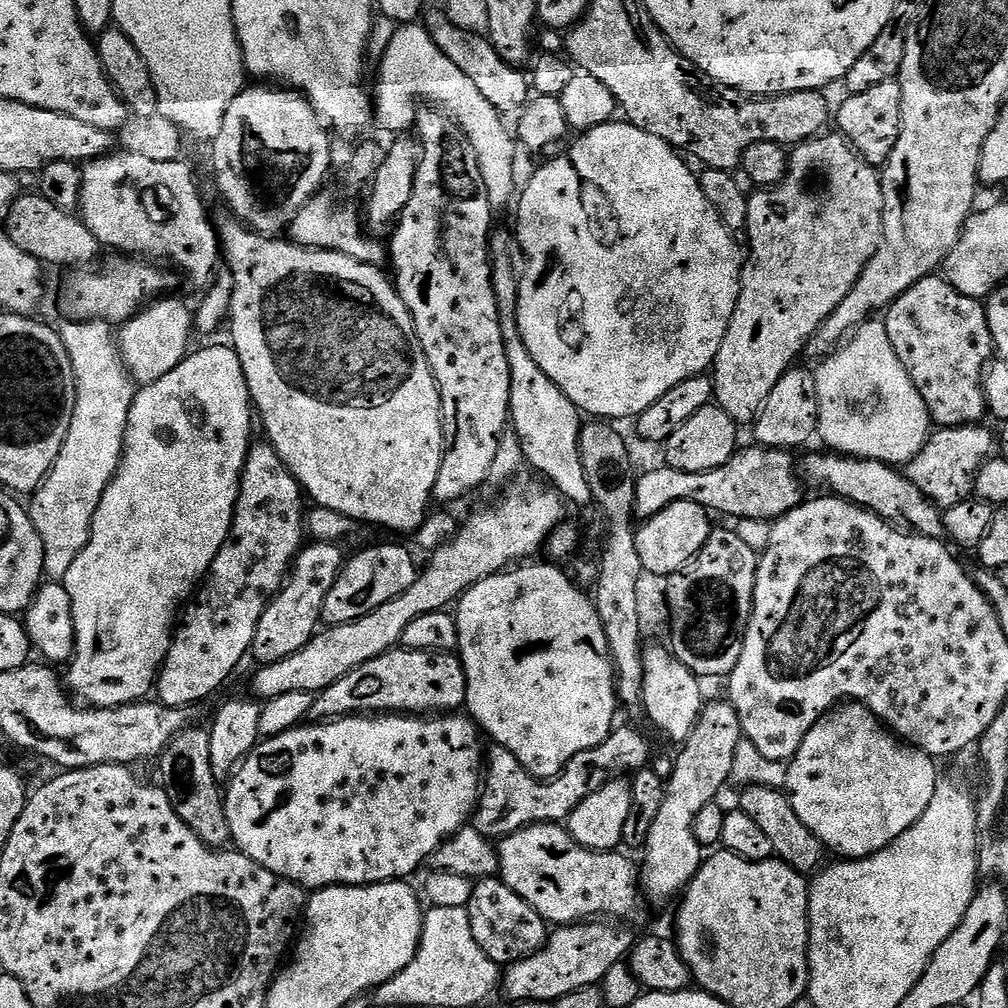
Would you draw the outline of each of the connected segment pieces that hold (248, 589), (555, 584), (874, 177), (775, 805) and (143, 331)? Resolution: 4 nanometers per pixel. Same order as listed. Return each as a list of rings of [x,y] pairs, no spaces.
[[[267,442],[253,443],[248,449],[244,473],[240,479],[240,493],[236,499],[236,512],[232,515],[232,528],[228,532],[218,558],[199,585],[198,591],[187,601],[172,634],[172,645],[160,667],[154,692],[159,703],[167,708],[191,709],[191,704],[212,696],[228,680],[228,675],[240,664],[240,659],[252,651],[252,635],[258,630],[258,618],[266,606],[284,587],[292,571],[292,562],[306,544],[305,493],[292,477],[287,466]]]
[[[528,562],[523,566],[513,567],[511,570],[505,570],[496,573],[494,576],[487,576],[485,580],[480,580],[476,584],[472,584],[469,588],[460,595],[460,599],[456,601],[454,605],[454,615],[456,618],[456,625],[458,626],[458,642],[456,648],[458,649],[458,655],[462,666],[466,670],[466,712],[471,719],[475,720],[481,733],[485,737],[489,736],[489,741],[492,744],[501,744],[506,750],[510,750],[510,754],[514,754],[514,758],[518,758],[518,762],[522,762],[522,766],[531,776],[537,776],[540,780],[552,780],[555,776],[560,775],[564,771],[564,767],[570,762],[570,758],[574,758],[574,754],[582,754],[582,750],[590,750],[594,746],[598,746],[607,736],[610,735],[614,725],[617,723],[616,720],[616,708],[618,709],[618,701],[616,694],[616,676],[615,666],[612,664],[610,646],[607,644],[606,631],[603,629],[602,620],[599,617],[598,610],[596,609],[593,597],[588,596],[583,587],[571,575],[568,576],[563,572],[563,567],[557,566],[552,562],[543,562],[544,564],[532,564],[536,562]]]
[[[821,134],[815,136],[812,140],[806,140],[803,144],[797,144],[791,149],[788,157],[788,173],[778,184],[761,187],[756,193],[748,196],[748,227],[746,237],[748,236],[748,248],[746,244],[746,263],[743,272],[740,273],[740,293],[738,302],[734,306],[734,314],[730,318],[730,326],[726,330],[726,338],[722,338],[722,346],[718,346],[716,363],[710,369],[712,378],[712,394],[714,403],[726,410],[730,418],[734,418],[737,425],[751,425],[756,417],[760,415],[760,407],[770,398],[770,390],[778,386],[778,378],[786,374],[788,369],[797,363],[803,348],[807,349],[812,342],[812,336],[838,310],[838,306],[850,294],[850,290],[858,282],[862,270],[874,258],[878,250],[880,240],[884,237],[884,199],[882,198],[882,186],[880,185],[881,173],[871,164],[867,164],[857,152],[855,152],[839,134]]]
[[[749,784],[741,792],[744,793],[740,796],[739,811],[750,814],[750,818],[754,818],[754,822],[758,822],[758,827],[765,832],[766,838],[770,838],[770,846],[775,859],[788,864],[795,872],[801,874],[815,873],[825,863],[824,845],[804,825],[802,818],[794,814],[794,806],[790,806],[787,795],[781,789],[767,788],[761,784]]]
[[[160,298],[149,303],[139,314],[132,317],[119,329],[120,354],[116,346],[113,327],[107,321],[88,320],[68,322],[62,328],[61,340],[67,348],[72,369],[76,378],[76,402],[74,417],[71,418],[70,430],[67,431],[66,442],[62,453],[56,459],[51,473],[37,488],[28,504],[29,516],[38,530],[43,542],[44,573],[47,579],[54,582],[63,581],[81,550],[88,544],[92,532],[93,516],[97,512],[98,503],[106,486],[112,481],[124,451],[125,430],[128,428],[129,410],[136,393],[128,372],[137,380],[137,385],[152,384],[162,374],[170,374],[174,366],[178,366],[190,351],[188,339],[194,336],[194,312],[180,300]]]

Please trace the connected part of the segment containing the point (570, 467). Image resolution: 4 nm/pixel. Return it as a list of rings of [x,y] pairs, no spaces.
[[[493,231],[490,237],[490,255],[494,298],[502,326],[502,342],[506,346],[506,362],[510,362],[509,419],[513,433],[520,443],[525,461],[529,461],[544,474],[565,501],[576,506],[590,506],[593,499],[579,446],[579,436],[584,425],[582,414],[574,406],[574,402],[570,402],[570,398],[562,394],[560,387],[550,378],[546,378],[542,366],[538,366],[538,362],[534,362],[534,357],[530,355],[530,350],[526,350],[526,342],[522,342],[522,334],[518,330],[521,273],[518,271],[518,264],[516,268],[517,253],[514,251],[514,236],[511,231]]]

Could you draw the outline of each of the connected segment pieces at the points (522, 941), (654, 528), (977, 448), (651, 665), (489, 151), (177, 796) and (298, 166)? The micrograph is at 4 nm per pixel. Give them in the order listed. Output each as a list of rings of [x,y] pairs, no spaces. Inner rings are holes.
[[[499,878],[475,881],[467,910],[475,942],[496,965],[507,966],[525,960],[527,956],[539,952],[541,946],[548,941],[550,928],[538,910],[514,894],[514,890],[510,890],[510,886],[506,886]]]
[[[689,500],[674,502],[666,506],[666,510],[647,517],[635,529],[638,555],[643,571],[649,577],[652,575],[667,578],[673,576],[678,570],[682,570],[684,563],[694,558],[698,550],[702,550],[702,546],[706,546],[714,527],[714,521],[711,519],[713,520],[713,517],[707,508]]]
[[[983,423],[963,424],[957,428],[937,427],[922,446],[922,450],[906,466],[908,479],[926,494],[941,509],[958,506],[958,502],[969,499],[976,487],[976,476],[980,468],[993,455],[994,432],[984,428]]]
[[[660,644],[643,645],[642,670],[644,685],[642,686],[643,715],[652,719],[652,724],[664,736],[669,736],[676,746],[683,745],[690,738],[694,726],[704,709],[706,697],[700,689],[701,677],[694,675],[681,660],[667,647]]]
[[[401,23],[397,27],[394,38],[390,41],[390,46],[386,48],[386,52],[378,61],[378,67],[380,67],[380,73],[376,76],[376,92],[374,88],[375,123],[377,125],[380,123],[388,132],[396,132],[392,134],[407,133],[413,127],[418,115],[416,103],[419,100],[429,100],[432,103],[429,105],[435,106],[444,115],[449,116],[466,134],[474,154],[478,158],[478,170],[482,170],[482,182],[486,186],[493,209],[500,210],[500,208],[506,207],[511,200],[513,203],[518,192],[518,184],[516,188],[517,137],[509,125],[508,128],[504,125],[505,117],[502,113],[494,106],[490,106],[489,100],[479,92],[478,86],[474,86],[474,78],[466,78],[466,74],[462,74],[462,70],[458,70],[458,66],[454,66],[454,62],[450,62],[450,58],[446,58],[446,54],[442,54],[442,50],[438,50],[427,27],[423,23]]]
[[[185,726],[158,757],[160,780],[164,793],[170,798],[178,818],[202,838],[204,844],[223,849],[232,839],[230,822],[226,822],[221,781],[210,766],[210,731],[207,727]]]
[[[260,86],[264,88],[245,87],[243,92],[239,92],[234,98],[234,102],[230,102],[230,110],[226,110],[226,118],[222,122],[222,130],[218,133],[215,140],[211,141],[212,148],[212,172],[216,175],[216,188],[220,191],[220,196],[226,203],[232,207],[231,215],[235,217],[241,224],[248,225],[253,232],[262,232],[265,234],[280,234],[280,232],[291,225],[296,214],[300,212],[308,204],[313,196],[321,191],[320,188],[324,184],[324,179],[328,176],[328,167],[332,164],[332,140],[328,137],[329,129],[323,120],[320,119],[318,113],[312,108],[312,103],[301,96],[295,90],[289,90],[284,86]]]

